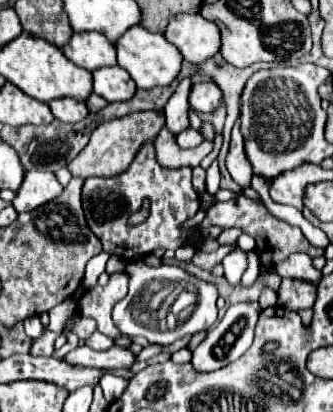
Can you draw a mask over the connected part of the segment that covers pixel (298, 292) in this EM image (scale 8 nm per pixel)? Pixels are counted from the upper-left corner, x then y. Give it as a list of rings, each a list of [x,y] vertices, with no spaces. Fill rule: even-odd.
[[[285,277],[279,287],[279,305],[291,311],[313,307],[317,297],[317,285],[309,281],[295,281]]]

